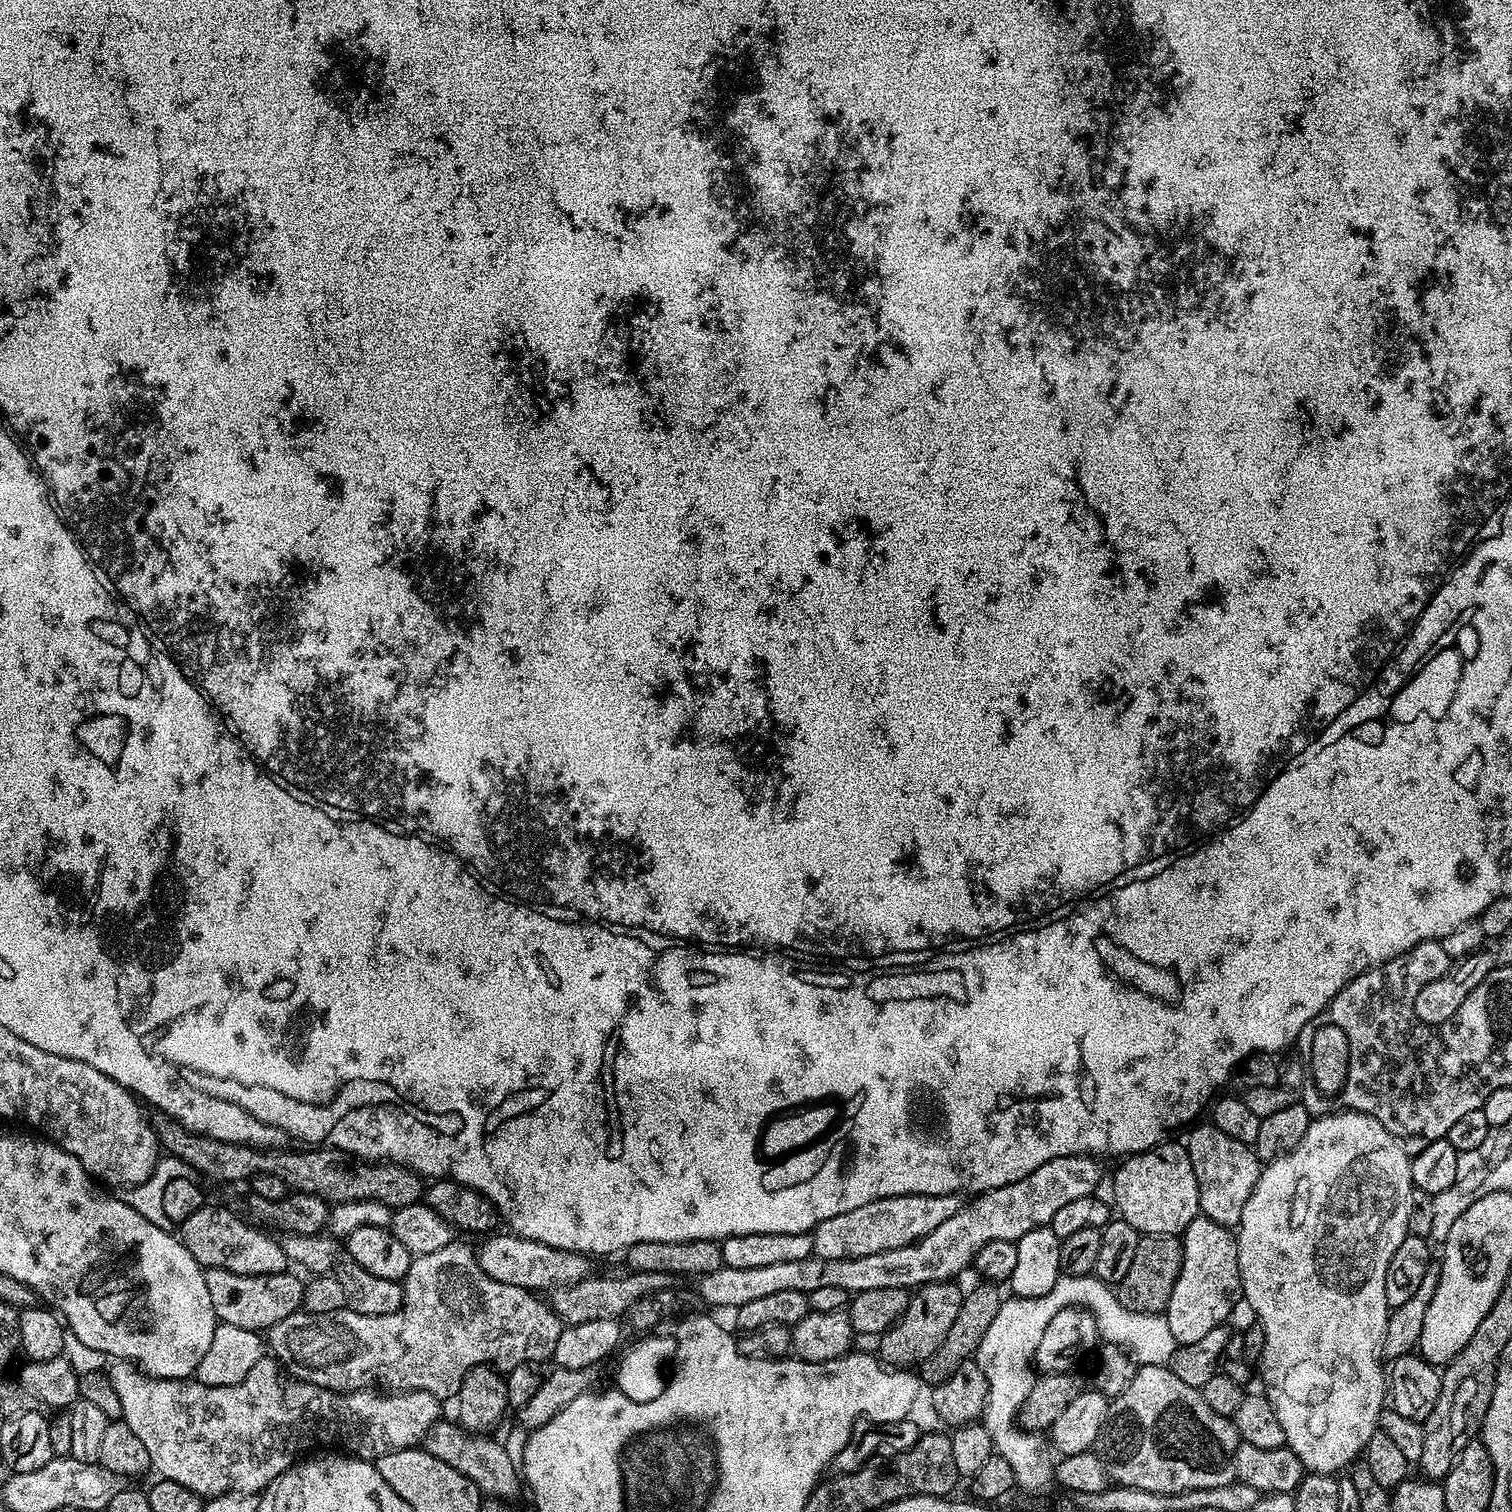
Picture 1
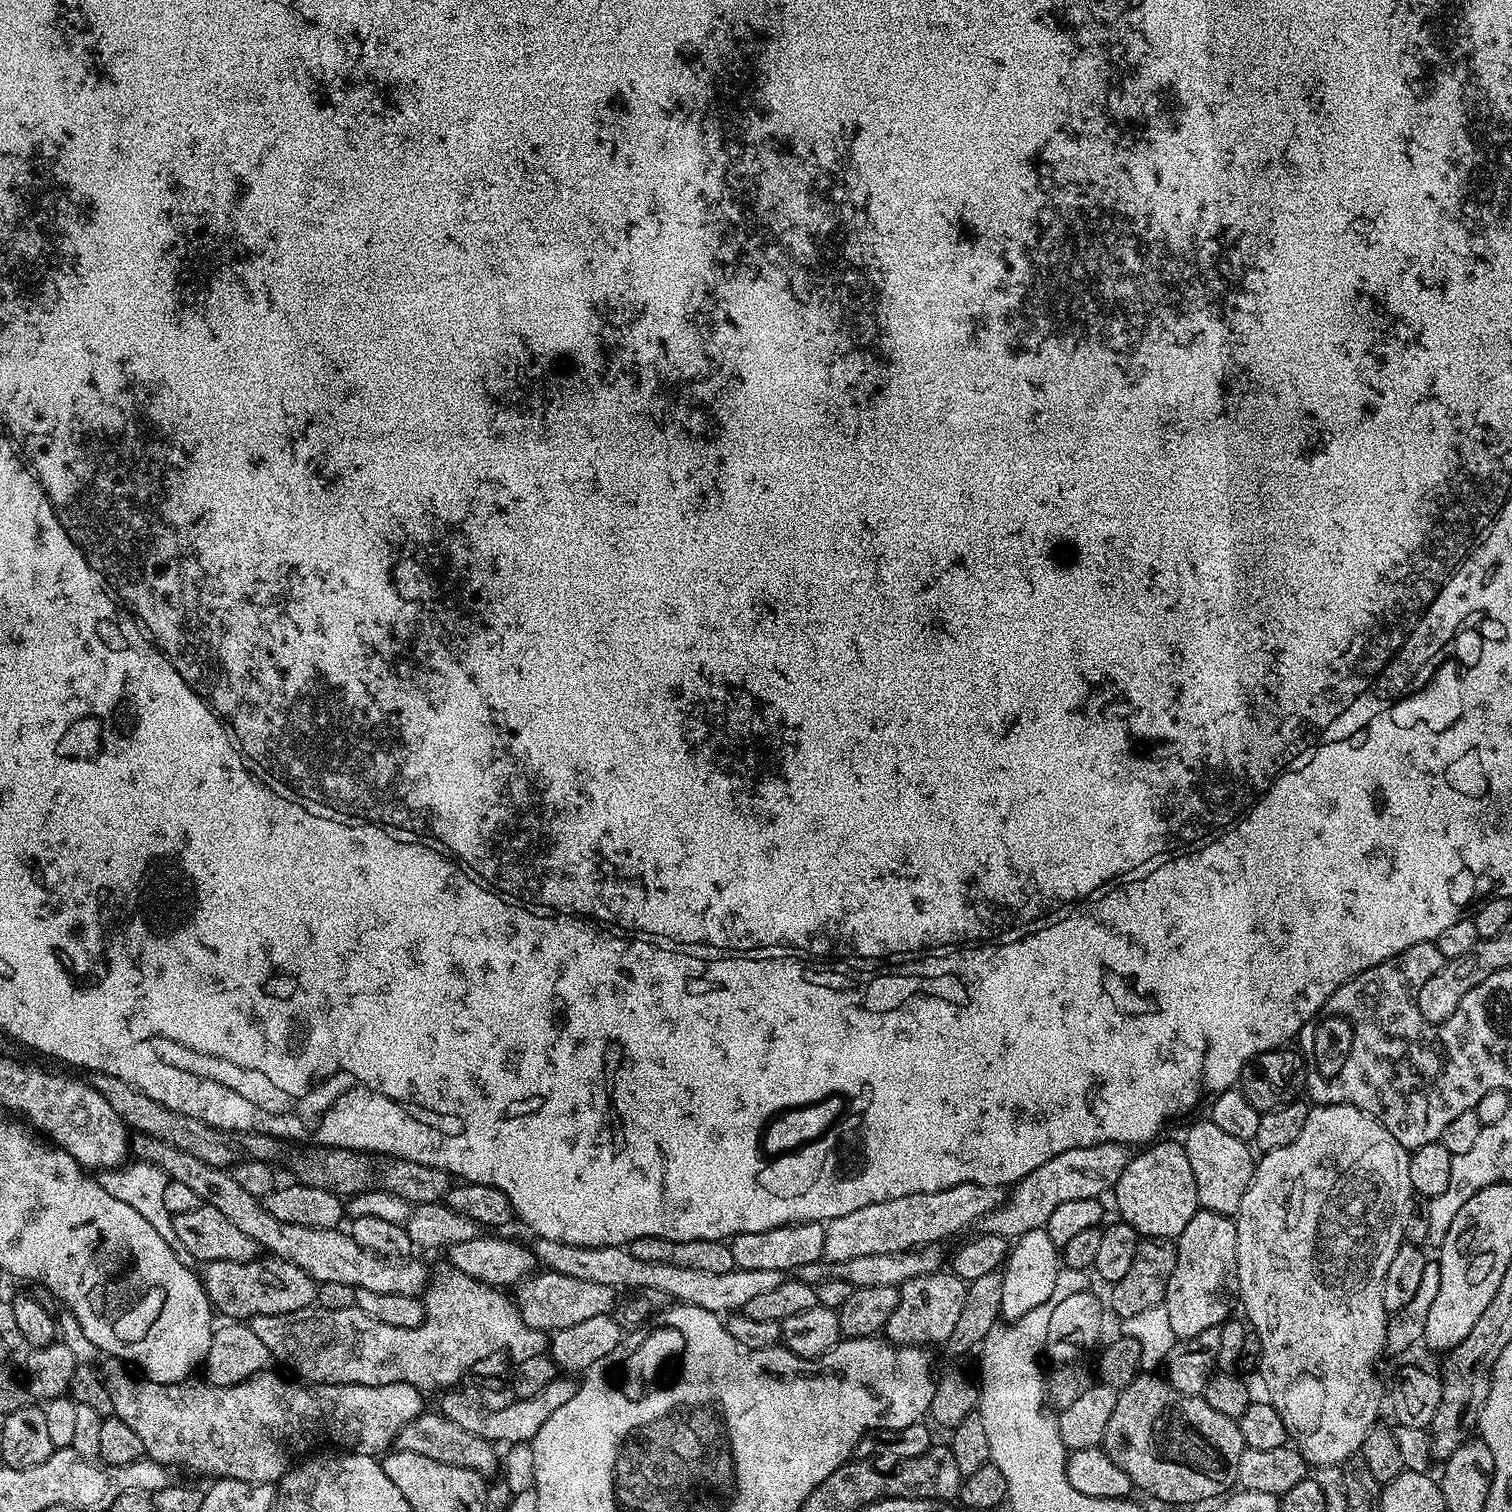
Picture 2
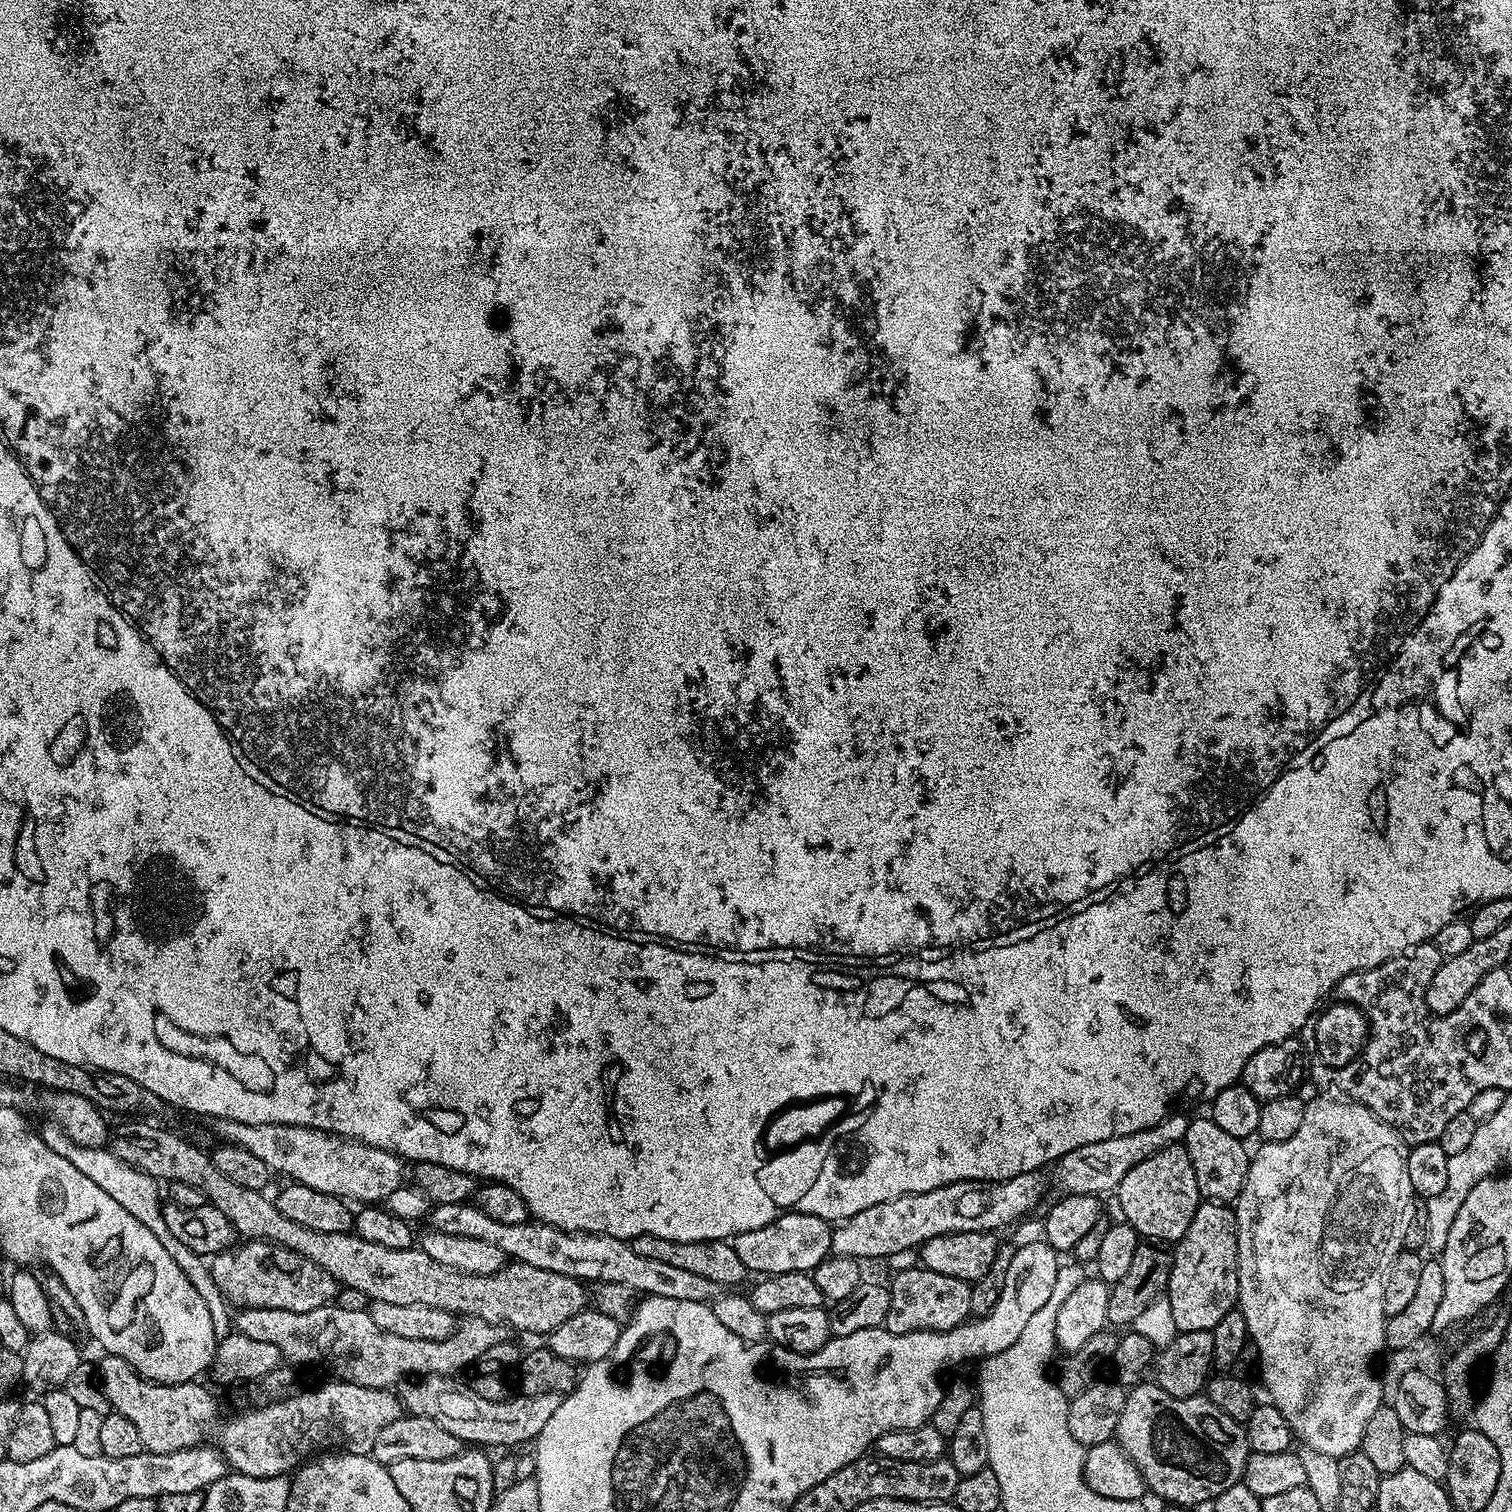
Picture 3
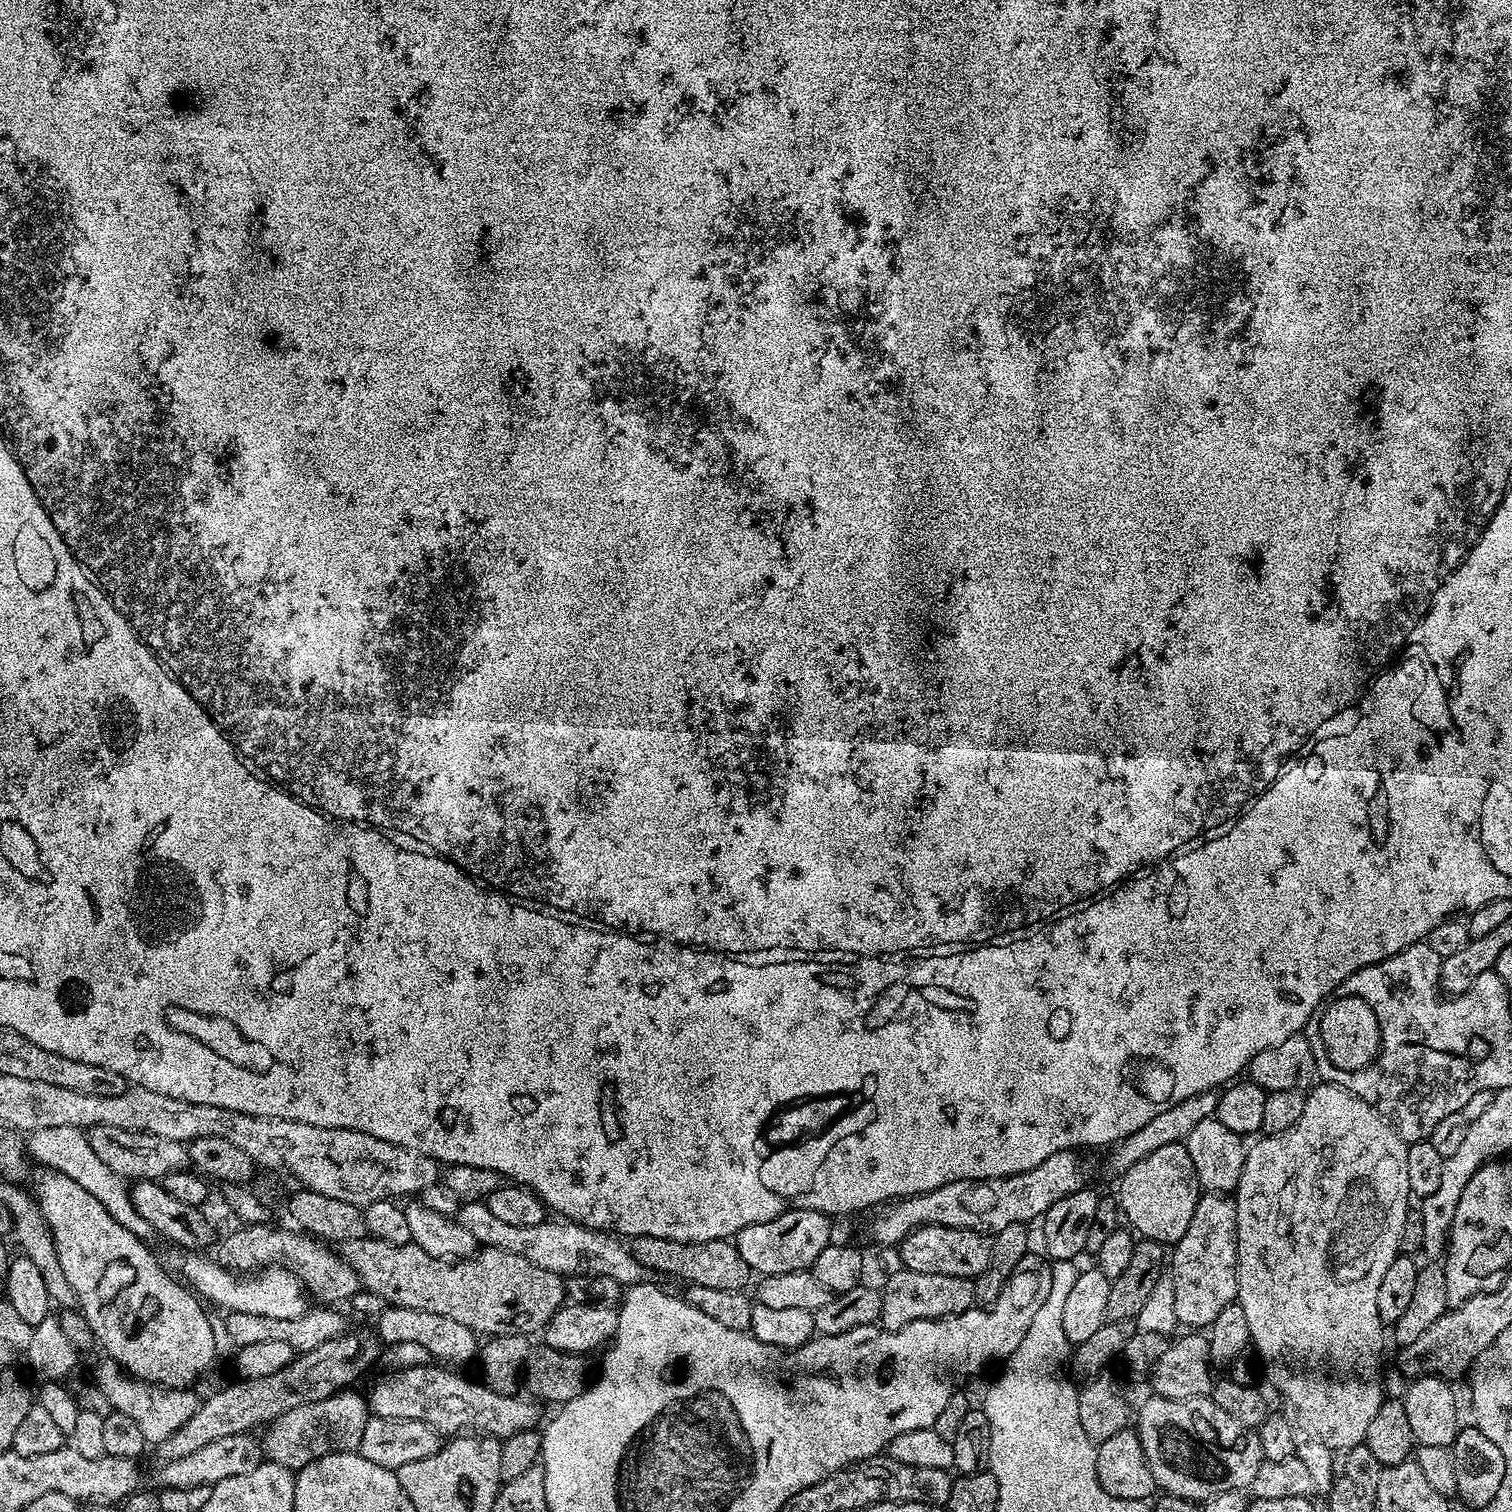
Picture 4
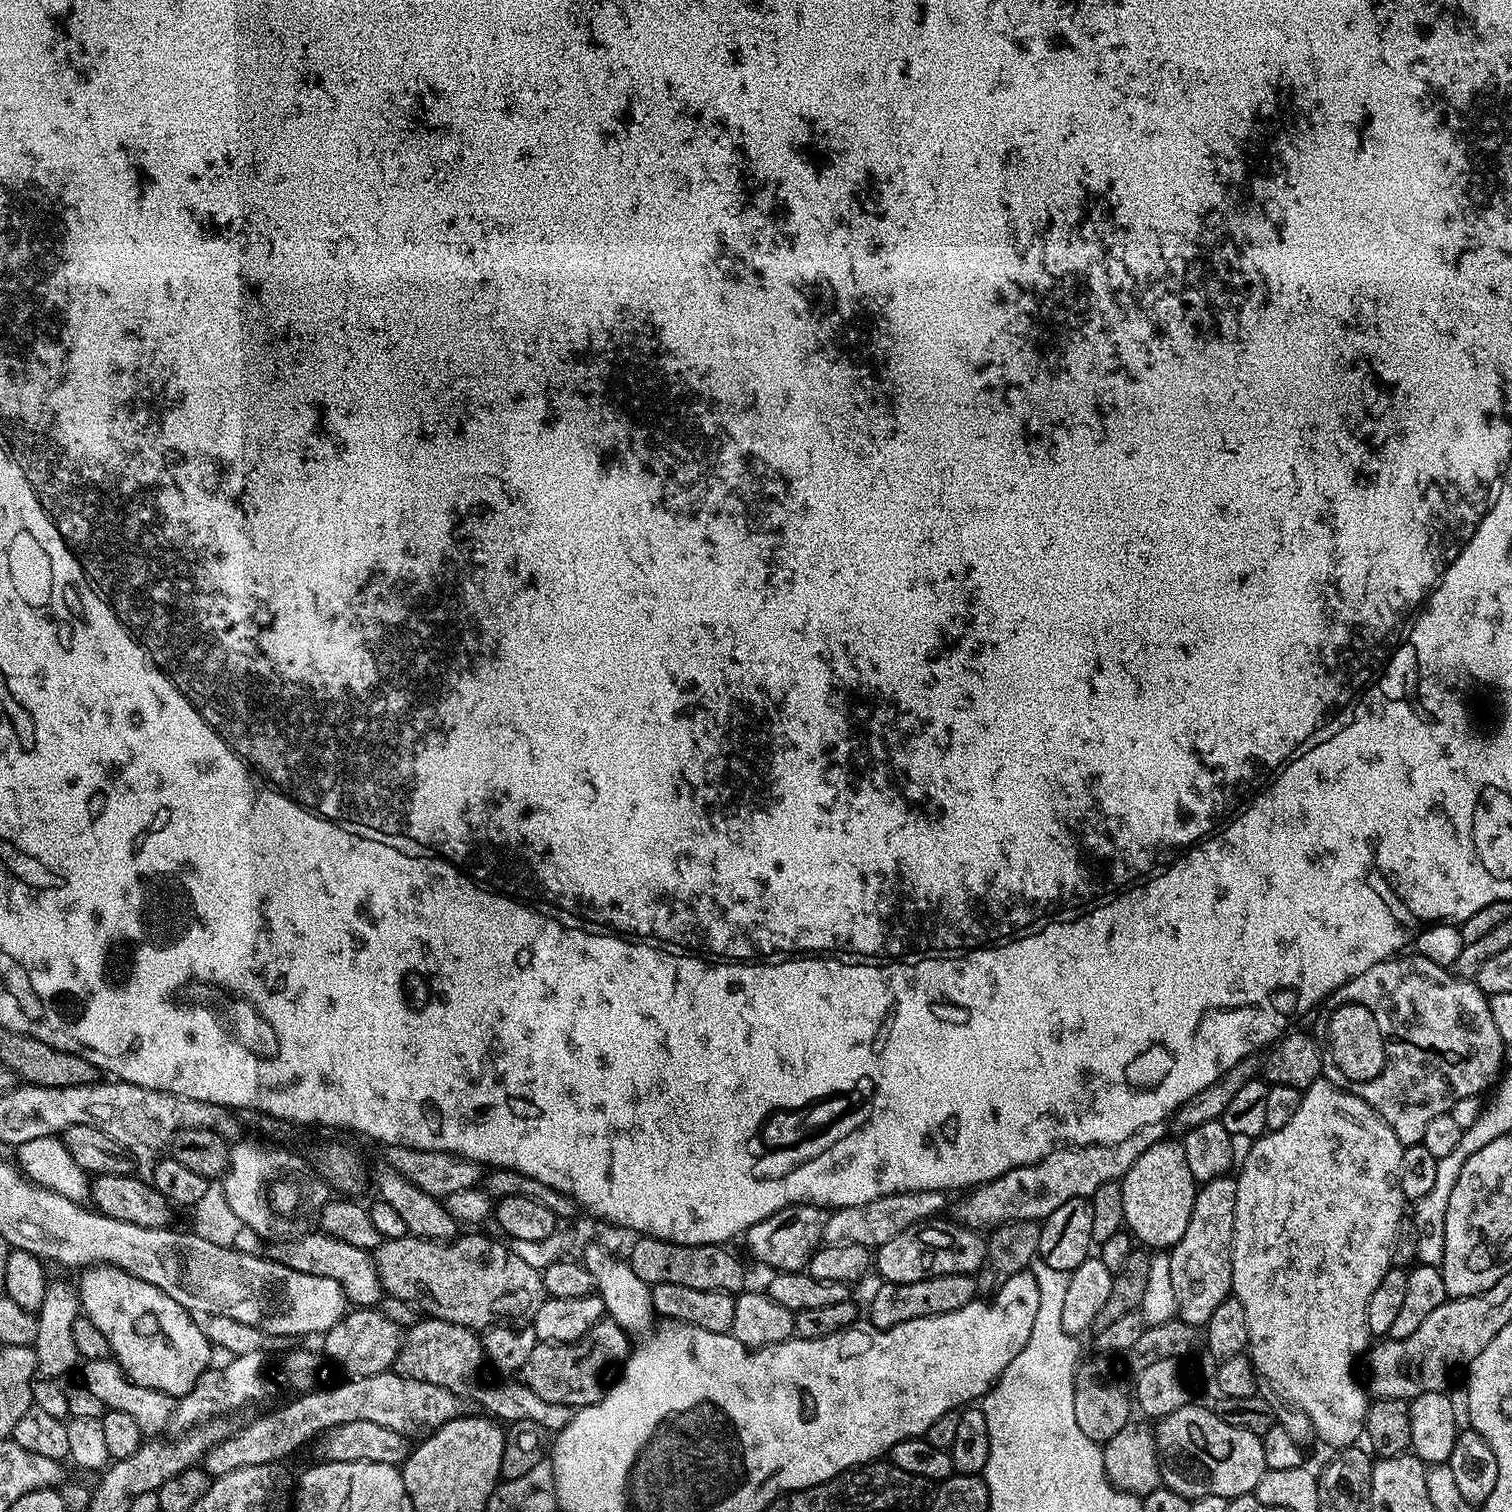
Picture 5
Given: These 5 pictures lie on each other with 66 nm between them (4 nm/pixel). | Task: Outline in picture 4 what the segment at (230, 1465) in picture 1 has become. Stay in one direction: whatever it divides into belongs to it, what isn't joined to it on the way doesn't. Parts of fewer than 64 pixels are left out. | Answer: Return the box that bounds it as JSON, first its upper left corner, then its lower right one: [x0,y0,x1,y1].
[94,1358,370,1470]

